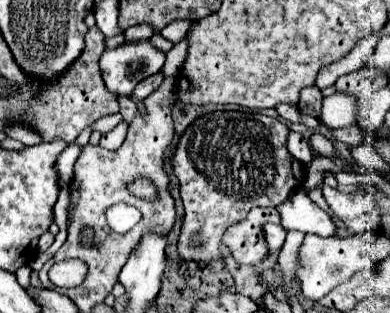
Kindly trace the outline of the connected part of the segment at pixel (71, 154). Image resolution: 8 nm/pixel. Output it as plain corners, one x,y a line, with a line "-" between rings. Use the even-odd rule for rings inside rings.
70,144
70,146
60,154
60,158
56,160
56,170
60,172
60,188
64,188
64,186
68,184
68,180
72,178
72,174
74,174
72,166
74,166
78,154
80,154
80,146

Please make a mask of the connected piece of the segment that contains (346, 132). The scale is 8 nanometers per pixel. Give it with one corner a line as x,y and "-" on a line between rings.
356,124
348,126
348,128
342,128
342,130
334,130
334,138
342,140
342,142
346,142
350,146
360,146
364,142
364,134

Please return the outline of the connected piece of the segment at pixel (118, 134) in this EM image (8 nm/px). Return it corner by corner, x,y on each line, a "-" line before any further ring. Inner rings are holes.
122,120
114,130
106,132
106,134
100,138
100,146
108,148
108,150
116,150
116,148
120,148
122,142
124,142
124,138
126,138
126,130
128,130
128,122

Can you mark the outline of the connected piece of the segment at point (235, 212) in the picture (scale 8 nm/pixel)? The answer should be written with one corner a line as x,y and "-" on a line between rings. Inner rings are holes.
212,112
194,120
178,142
172,156
184,202
184,222
178,240
182,260
228,258
230,248
222,242
226,230
242,222
254,206
278,206
306,178
306,164
286,150
288,128
258,112
-
198,232
204,240
200,250
188,248
190,236

